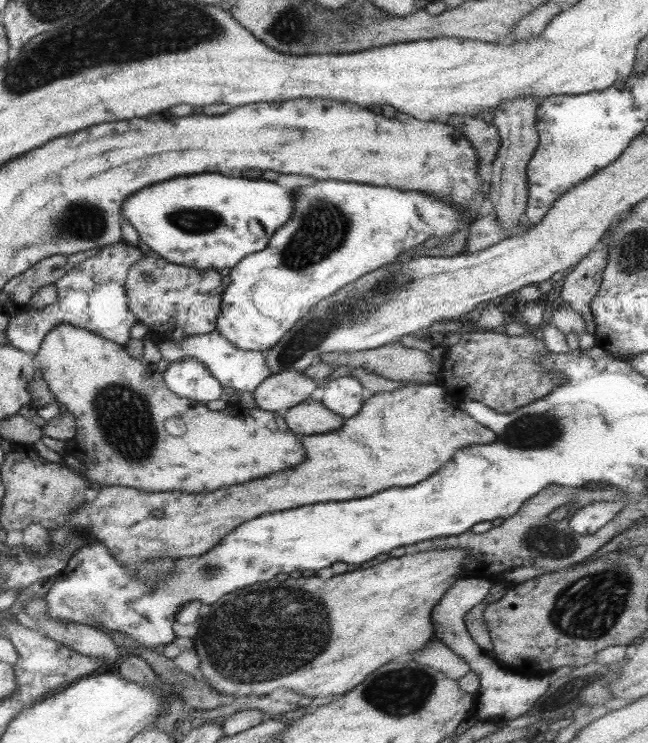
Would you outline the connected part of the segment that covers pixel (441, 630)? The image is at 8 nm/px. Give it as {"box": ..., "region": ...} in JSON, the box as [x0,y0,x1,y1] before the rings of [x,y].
{"box":[430,577,549,724],"region":[[[492,577],[455,579],[447,587],[439,603],[433,606],[430,619],[435,639],[451,649],[455,655],[459,655],[469,665],[469,670],[479,677],[479,688],[475,693],[472,716],[476,716],[475,718],[481,722],[495,721],[503,724],[506,720],[513,720],[531,709],[533,703],[547,690],[549,678],[547,676],[533,678],[509,672],[496,663],[490,655],[484,653],[469,636],[464,624],[465,613],[483,600],[489,588],[493,586],[493,580]]]}

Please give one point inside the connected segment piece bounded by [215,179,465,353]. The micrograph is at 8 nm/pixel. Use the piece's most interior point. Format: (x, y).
(337, 231)

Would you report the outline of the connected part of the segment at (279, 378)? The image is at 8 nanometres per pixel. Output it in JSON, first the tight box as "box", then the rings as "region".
{"box":[253,371,317,413],"region":[[[297,371],[271,373],[253,391],[257,407],[267,412],[280,413],[283,408],[291,408],[309,399],[317,383]]]}

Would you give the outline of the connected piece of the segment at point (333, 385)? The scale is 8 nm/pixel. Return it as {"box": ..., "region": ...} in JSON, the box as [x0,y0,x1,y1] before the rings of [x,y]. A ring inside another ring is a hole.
{"box":[320,376,362,419],"region":[[[341,376],[329,380],[323,386],[323,396],[320,402],[331,412],[342,416],[344,419],[355,416],[361,405],[362,387],[353,376]]]}

